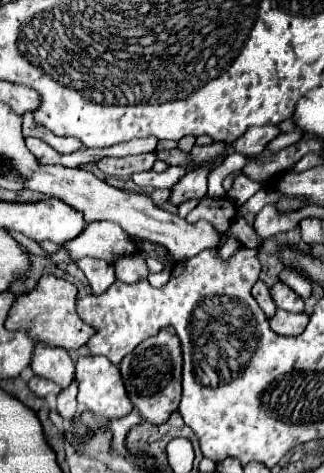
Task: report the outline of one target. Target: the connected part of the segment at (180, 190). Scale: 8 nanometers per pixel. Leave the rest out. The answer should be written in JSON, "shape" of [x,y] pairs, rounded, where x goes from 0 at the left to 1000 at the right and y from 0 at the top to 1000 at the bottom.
{"shape":[[[633,342],[620,355],[602,355],[596,364],[577,364],[534,397],[522,414],[522,431],[552,436],[577,423],[614,423],[639,410],[639,368],[645,368],[645,347]]]}

